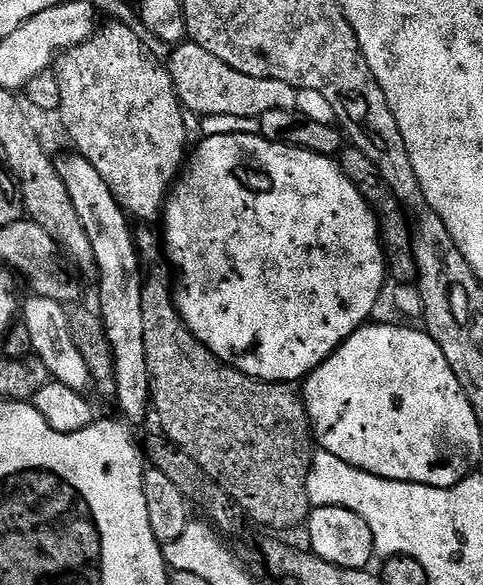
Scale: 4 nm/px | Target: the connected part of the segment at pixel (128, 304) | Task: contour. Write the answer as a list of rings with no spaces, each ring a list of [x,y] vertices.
[[[79,153],[64,155],[55,160],[58,173],[66,185],[66,193],[70,193],[70,201],[86,229],[90,245],[94,249],[96,258],[95,270],[100,271],[100,307],[98,314],[103,320],[105,335],[111,343],[114,352],[114,382],[116,381],[116,399],[120,407],[128,415],[140,415],[150,407],[150,380],[147,373],[146,349],[144,348],[144,334],[142,333],[142,289],[144,283],[140,279],[140,259],[136,256],[136,243],[132,240],[132,231],[128,228],[129,216],[114,193],[102,181],[102,177],[90,161],[83,159]]]

